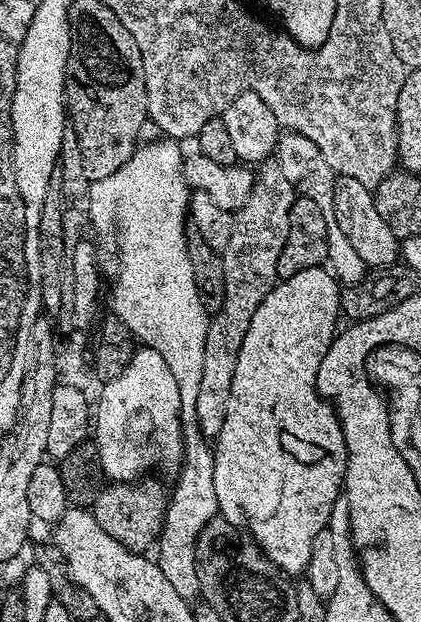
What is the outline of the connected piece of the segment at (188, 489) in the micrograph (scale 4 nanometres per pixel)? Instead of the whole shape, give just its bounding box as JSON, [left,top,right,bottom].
[90,139,220,599]

